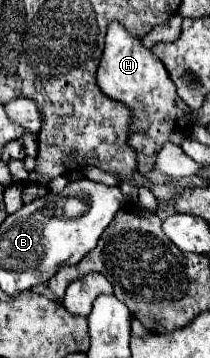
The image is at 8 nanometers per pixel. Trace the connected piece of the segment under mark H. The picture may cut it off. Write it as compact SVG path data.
M111 21L105 35L105 49L97 69L97 85L107 97L117 99L133 109L133 135L129 143L135 151L153 155L165 141L179 145L191 135L191 121L187 117L187 105L175 93L175 85L169 79L165 65L147 49L141 39L127 33L119 21Z

